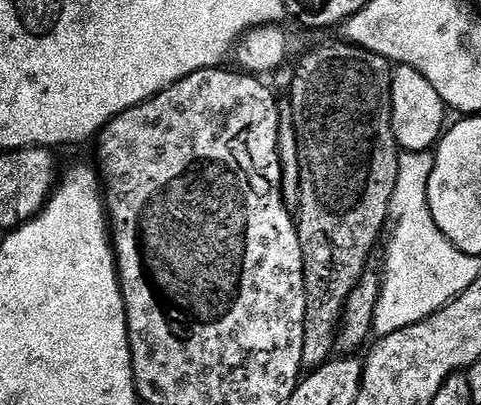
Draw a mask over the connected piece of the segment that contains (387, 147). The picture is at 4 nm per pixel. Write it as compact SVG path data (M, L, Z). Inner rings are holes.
M344 39L338 41L325 41L317 45L297 65L293 73L293 86L289 89L288 112L293 118L293 126L297 129L299 142L299 167L301 168L301 186L299 187L299 203L295 206L295 224L297 234L303 247L303 259L305 260L305 298L307 299L307 311L303 323L303 366L306 370L312 371L326 365L334 356L337 349L337 330L341 327L341 314L345 311L345 304L355 291L370 268L369 256L381 237L381 232L386 232L389 221L389 208L395 195L395 183L399 179L399 159L402 150L397 144L397 136L393 130L393 69L390 62L379 56L377 53L369 53L358 45L353 45Z

